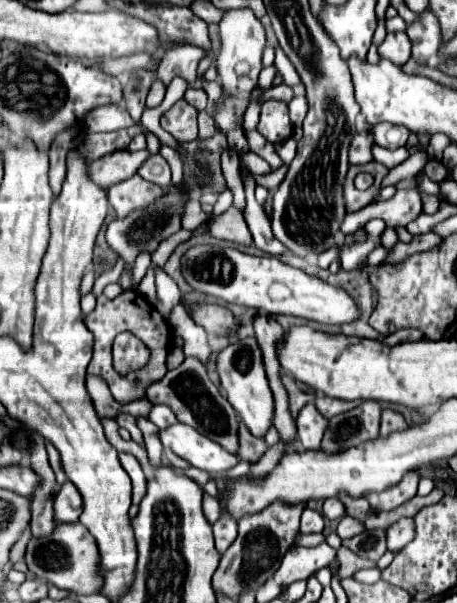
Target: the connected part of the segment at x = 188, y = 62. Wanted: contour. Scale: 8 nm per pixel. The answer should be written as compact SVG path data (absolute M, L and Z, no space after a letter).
M177 45L165 51L161 65L157 69L157 77L169 85L173 77L183 77L187 83L197 81L197 65L207 55L205 49L195 45Z

